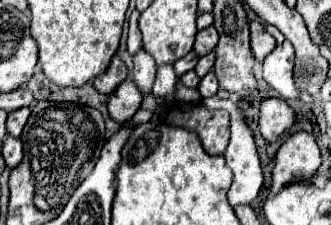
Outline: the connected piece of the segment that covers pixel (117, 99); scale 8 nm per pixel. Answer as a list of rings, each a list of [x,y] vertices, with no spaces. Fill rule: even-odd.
[[[125,80],[109,96],[109,116],[115,122],[123,124],[129,118],[133,118],[135,112],[141,108],[141,100],[143,100],[143,96],[141,96],[139,88],[131,80]]]

